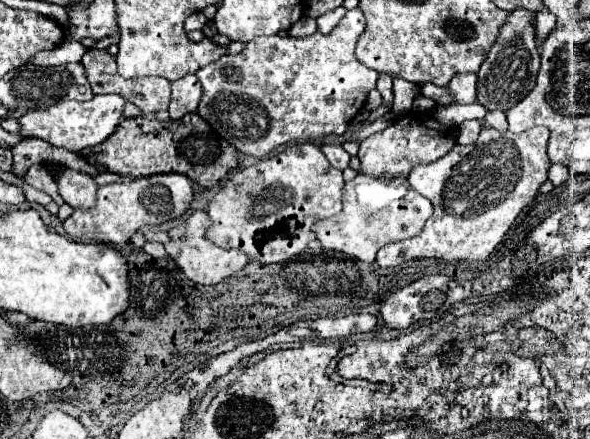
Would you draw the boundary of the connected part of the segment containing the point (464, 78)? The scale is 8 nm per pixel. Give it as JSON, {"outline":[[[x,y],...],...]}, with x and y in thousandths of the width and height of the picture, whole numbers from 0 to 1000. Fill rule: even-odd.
{"outline":[[[807,166],[769,171],[759,203],[769,212],[769,235],[803,235],[807,230]]]}

